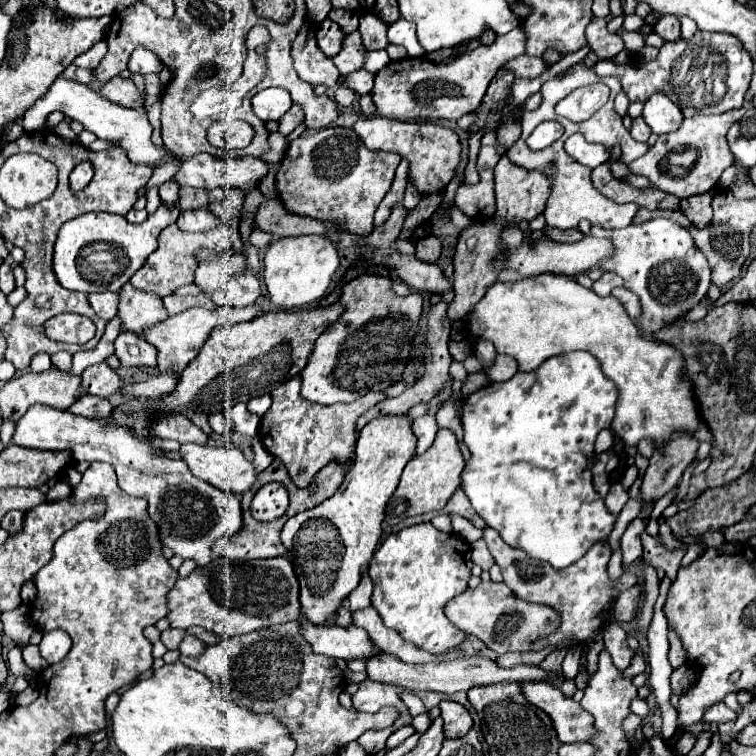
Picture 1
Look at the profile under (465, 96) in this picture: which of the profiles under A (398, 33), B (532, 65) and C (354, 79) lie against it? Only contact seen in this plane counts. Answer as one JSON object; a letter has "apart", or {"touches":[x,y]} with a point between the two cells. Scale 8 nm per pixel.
{"A":{"touches":[415,57]},"B":{"touches":[514,57]},"C":{"touches":[373,84]}}

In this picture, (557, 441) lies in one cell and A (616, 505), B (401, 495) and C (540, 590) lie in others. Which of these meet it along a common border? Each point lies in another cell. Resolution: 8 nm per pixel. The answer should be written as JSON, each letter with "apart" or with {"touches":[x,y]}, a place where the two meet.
{"A":{"touches":[607,508]},"B":{"touches":[461,473]},"C":{"touches":[540,559]}}

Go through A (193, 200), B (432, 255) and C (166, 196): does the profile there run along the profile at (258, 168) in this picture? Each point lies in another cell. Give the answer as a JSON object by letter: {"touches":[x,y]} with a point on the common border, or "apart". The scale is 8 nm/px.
{"A":{"touches":[197,187]},"B":"apart","C":{"touches":[177,181]}}

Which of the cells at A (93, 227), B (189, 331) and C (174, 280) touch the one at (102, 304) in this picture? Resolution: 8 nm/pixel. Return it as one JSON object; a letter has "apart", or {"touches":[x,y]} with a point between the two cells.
{"A":{"touches":[103,291]},"B":"apart","C":"apart"}

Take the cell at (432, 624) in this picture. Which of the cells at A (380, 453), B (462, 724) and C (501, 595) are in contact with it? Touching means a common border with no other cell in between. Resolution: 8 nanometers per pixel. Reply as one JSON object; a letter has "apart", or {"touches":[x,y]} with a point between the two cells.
{"A":{"touches":[372,558]},"B":"apart","C":{"touches":[448,618]}}

